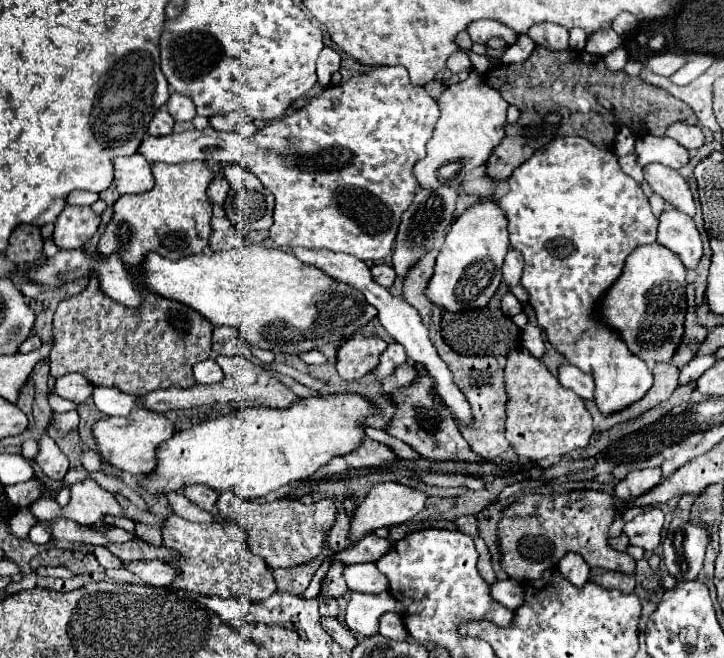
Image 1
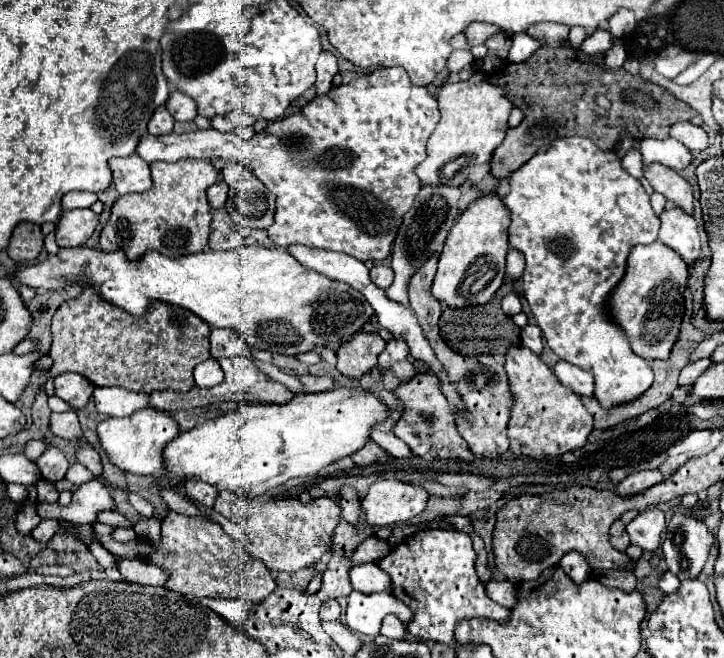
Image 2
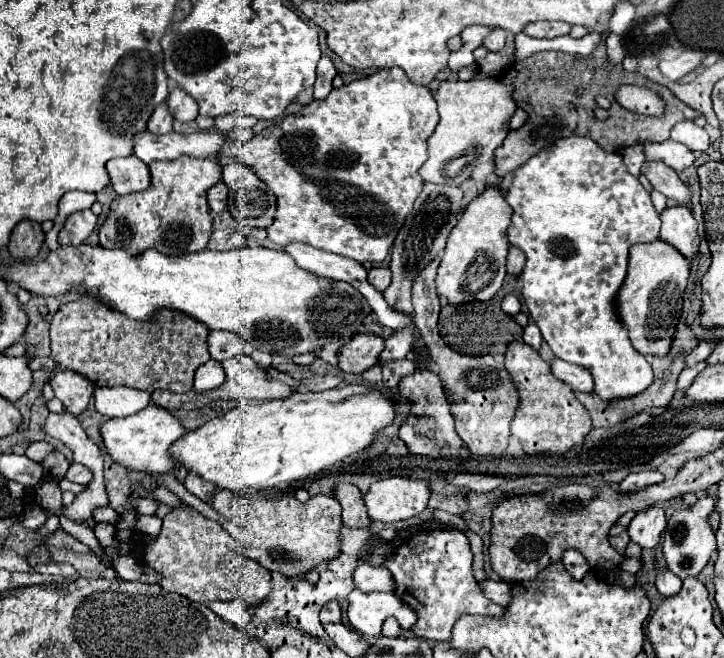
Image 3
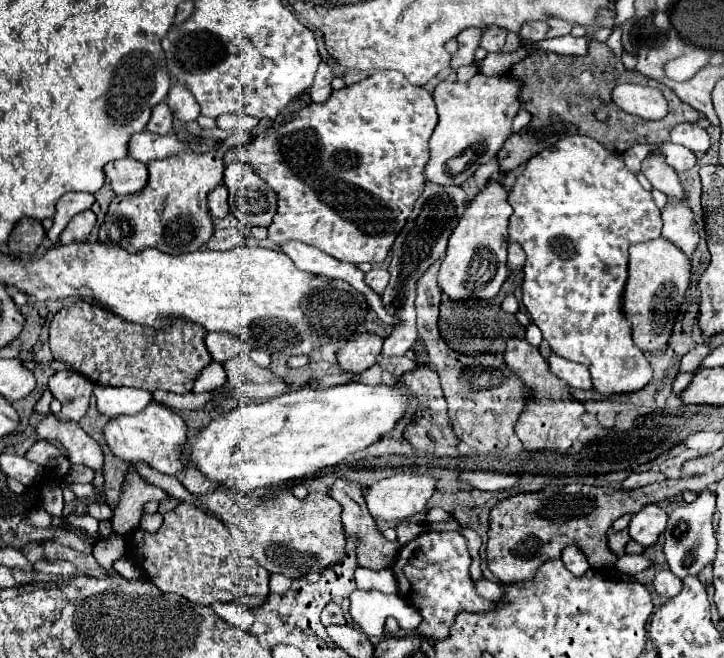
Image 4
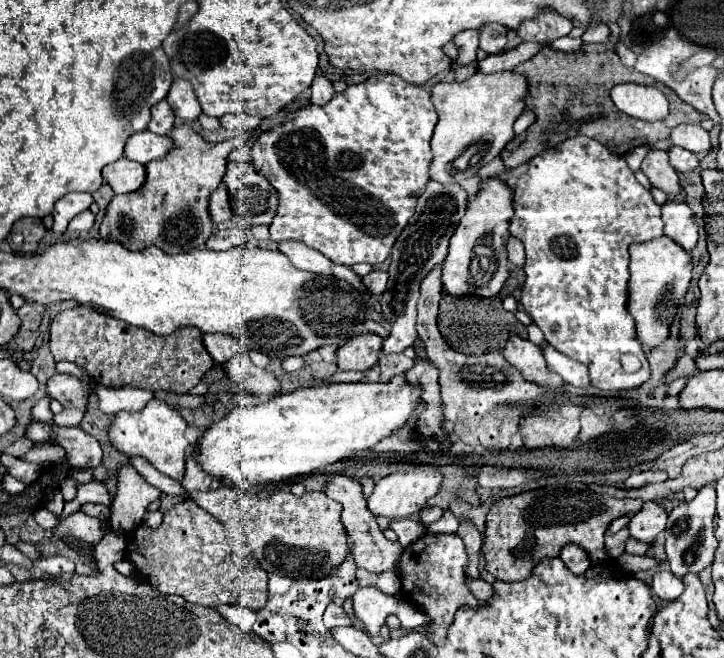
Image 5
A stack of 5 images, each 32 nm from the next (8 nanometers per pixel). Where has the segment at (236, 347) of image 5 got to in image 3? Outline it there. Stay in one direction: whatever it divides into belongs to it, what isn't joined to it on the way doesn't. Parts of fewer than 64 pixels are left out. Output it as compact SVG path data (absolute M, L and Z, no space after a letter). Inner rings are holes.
M210 332L208 334L208 350L210 350L210 356L218 362L222 360L228 360L228 358L234 358L236 354L244 352L246 346L244 342L232 334L232 332Z

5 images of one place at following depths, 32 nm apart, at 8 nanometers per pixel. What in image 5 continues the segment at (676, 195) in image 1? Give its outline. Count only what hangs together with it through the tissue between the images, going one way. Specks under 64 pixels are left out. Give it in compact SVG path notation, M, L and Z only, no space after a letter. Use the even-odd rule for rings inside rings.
M650 148L642 162L642 172L648 176L652 186L664 190L668 196L676 196L680 192L678 174L668 162L668 152Z

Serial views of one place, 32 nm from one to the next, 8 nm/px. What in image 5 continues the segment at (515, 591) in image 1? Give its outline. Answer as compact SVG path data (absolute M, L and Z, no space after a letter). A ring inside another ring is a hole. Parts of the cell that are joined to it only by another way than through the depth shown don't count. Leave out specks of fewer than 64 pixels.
M466 578L464 580L464 584L468 586L468 590L478 598L478 600L486 600L486 598L490 598L492 596L492 586L490 584L486 584L484 580L472 580L472 578Z

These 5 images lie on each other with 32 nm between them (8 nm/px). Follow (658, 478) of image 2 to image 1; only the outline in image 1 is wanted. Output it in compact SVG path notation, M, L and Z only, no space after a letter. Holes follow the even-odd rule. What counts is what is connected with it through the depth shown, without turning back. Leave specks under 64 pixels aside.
M646 468L646 470L636 470L636 472L630 472L624 480L620 480L614 488L614 494L624 500L624 502L630 502L634 500L636 496L648 492L650 488L654 488L656 484L660 484L662 480L662 474L660 474L660 468Z

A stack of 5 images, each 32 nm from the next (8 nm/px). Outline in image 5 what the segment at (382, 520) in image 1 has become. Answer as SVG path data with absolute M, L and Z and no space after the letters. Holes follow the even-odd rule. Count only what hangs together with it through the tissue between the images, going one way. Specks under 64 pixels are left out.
M404 464L402 470L382 478L376 482L376 488L372 496L368 498L368 508L374 516L386 516L392 518L406 518L410 514L416 514L424 508L424 504L434 498L442 490L442 472L440 466L432 464Z

